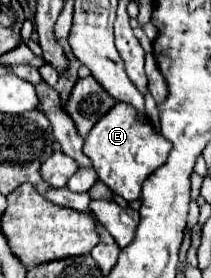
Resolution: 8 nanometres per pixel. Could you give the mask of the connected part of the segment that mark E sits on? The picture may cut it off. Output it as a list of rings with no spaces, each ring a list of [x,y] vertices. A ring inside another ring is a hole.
[[[126,102],[112,106],[112,110],[96,122],[84,142],[84,154],[92,160],[98,180],[104,182],[114,194],[122,196],[126,202],[140,198],[142,182],[166,162],[170,150],[172,144],[154,130],[148,116],[136,112]]]

